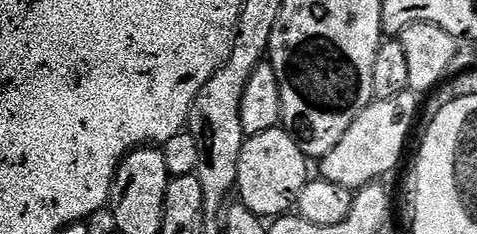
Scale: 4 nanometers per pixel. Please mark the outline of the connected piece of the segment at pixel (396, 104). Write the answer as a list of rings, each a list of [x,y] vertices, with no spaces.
[[[410,90],[397,94],[397,98],[372,100],[368,108],[357,114],[357,122],[345,130],[341,142],[337,142],[337,146],[333,146],[333,150],[318,161],[318,175],[337,186],[352,190],[382,181],[382,176],[389,175],[398,166],[399,159],[405,156],[407,135],[415,125],[420,108],[420,97]]]

